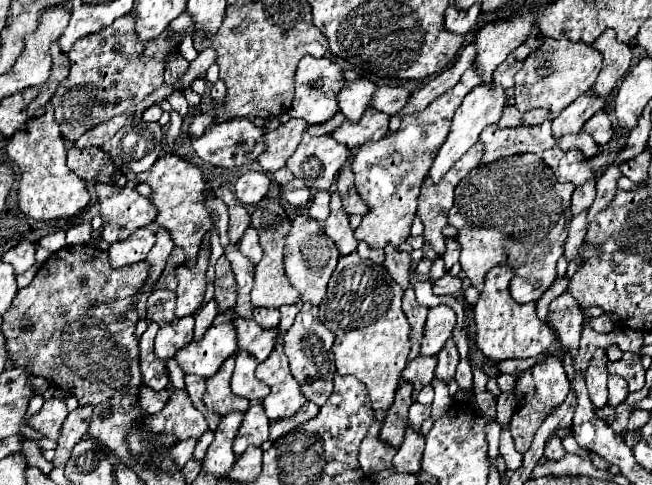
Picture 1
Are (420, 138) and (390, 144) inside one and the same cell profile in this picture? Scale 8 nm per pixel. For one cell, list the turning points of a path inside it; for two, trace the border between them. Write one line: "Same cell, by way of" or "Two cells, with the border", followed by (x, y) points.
Same cell, by way of (405, 142)

